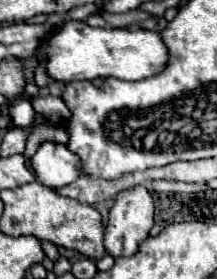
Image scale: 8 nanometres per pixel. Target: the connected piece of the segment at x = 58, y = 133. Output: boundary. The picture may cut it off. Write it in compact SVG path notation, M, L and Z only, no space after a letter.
M42 123L42 125L38 125L36 129L30 131L28 141L26 141L26 151L24 151L24 155L26 155L26 157L32 157L32 155L36 153L36 149L38 149L42 143L46 143L46 141L68 143L68 135L66 135L64 127L60 127L60 125L50 125L50 123L46 125L46 123Z

